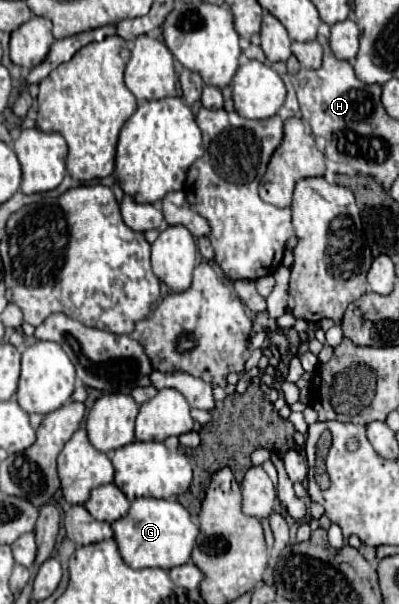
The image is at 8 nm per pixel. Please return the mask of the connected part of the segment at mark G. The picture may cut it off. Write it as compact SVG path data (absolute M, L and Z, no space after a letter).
M151 497L135 499L127 515L111 523L111 527L115 533L119 553L131 569L143 569L143 567L171 569L187 563L191 559L191 549L199 533L197 523L191 521L189 511L181 503L171 499L151 499Z

